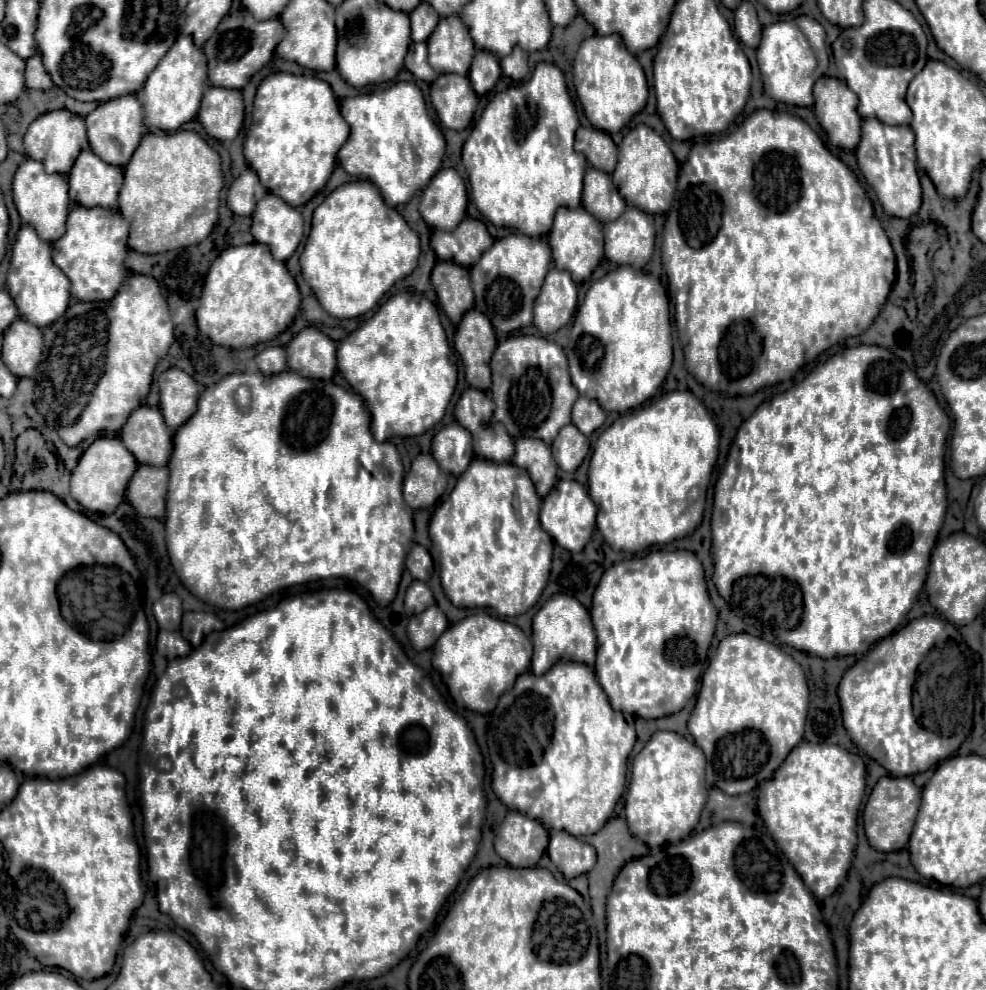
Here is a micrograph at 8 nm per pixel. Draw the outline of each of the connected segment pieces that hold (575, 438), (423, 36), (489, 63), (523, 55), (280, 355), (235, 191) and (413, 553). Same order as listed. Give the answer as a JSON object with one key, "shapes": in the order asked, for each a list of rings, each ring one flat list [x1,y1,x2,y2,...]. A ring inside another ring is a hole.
{"shapes":[[[567,424,553,440,551,452,563,472,575,472,589,452,589,440,577,430,577,426]],[[421,2,409,14,409,18,411,18,411,40,413,42,425,42,433,34,433,28,439,22,437,12,427,2]],[[479,50,477,56,473,58,469,80,473,84,473,90,481,96,493,90,497,80,501,78,501,68,499,68,499,58,493,56,491,52]],[[513,48,513,52,509,56,505,56,505,60,501,60,501,68,503,68,503,74,509,76,511,80,519,82,527,76,527,52,521,50,521,48]],[[269,346,269,348,265,348,263,352,259,352,255,356,255,362,257,362,257,368,263,374,279,374,279,372,283,372,287,368,287,364,285,364,285,348]],[[251,168,233,180,227,192,227,206,239,216,251,216,257,206,257,184,259,176]],[[413,544,409,554,407,554,405,566,407,566,407,570,411,572,413,578,425,582,425,580,429,580,429,574,431,574,431,568,433,568,433,560,431,560,431,554,427,552,427,548,423,548,421,544]]]}

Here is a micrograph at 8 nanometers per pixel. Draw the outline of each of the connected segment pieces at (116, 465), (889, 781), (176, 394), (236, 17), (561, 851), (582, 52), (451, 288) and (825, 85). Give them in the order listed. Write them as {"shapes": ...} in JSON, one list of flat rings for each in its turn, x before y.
{"shapes":[[[97,438,81,456,77,468,71,476,71,498,77,500,89,512,103,512,113,514,119,502,125,496,127,482,131,480,133,472,137,470,135,456,121,444,119,438]],[[893,776,881,778,873,788,863,812,863,824,869,844,881,852,895,852,905,848,913,830,919,804,921,804,921,790,913,784,911,778,893,778]],[[169,368,159,376,161,388,161,414,169,428,179,428,197,410,199,386,181,368]],[[247,10,225,16,225,20,221,20,219,28,203,48,209,60,209,84,223,88,243,88,249,78,271,60,275,46,283,34,285,28,281,28,281,22,277,18,259,22]],[[567,832,551,834,547,854,567,880,587,874,595,866,595,848]],[[619,34,591,36,583,40,573,60,573,78,585,116,603,132,619,132,647,104,649,86,645,72,637,58,625,48]],[[437,262,431,282,439,308,453,324,459,324,463,314,473,306,473,290,467,268,461,268,453,262]],[[823,76,813,86,813,96,815,96,815,106,813,106,815,116,823,126,823,130,827,132,829,142,843,150,855,150,861,138,861,116,857,114,857,104,859,104,857,94,849,90,849,86,841,78]]]}

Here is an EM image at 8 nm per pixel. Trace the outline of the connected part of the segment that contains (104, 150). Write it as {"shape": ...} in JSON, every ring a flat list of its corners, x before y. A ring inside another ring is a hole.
{"shape":[[133,94,119,96,115,100,101,102,85,118,85,124,87,124,87,138,91,144,91,150,113,166,125,166,131,160,143,136,143,108]]}

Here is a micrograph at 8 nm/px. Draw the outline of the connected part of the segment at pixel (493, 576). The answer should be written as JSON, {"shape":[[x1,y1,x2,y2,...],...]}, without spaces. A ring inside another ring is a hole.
{"shape":[[475,458,459,476,449,500,443,502,429,524,433,550,441,564,441,584,447,598,459,608,487,608,497,616,525,614,541,596,551,570,553,540,539,524,541,498,537,496,527,472,513,464,493,464]]}

